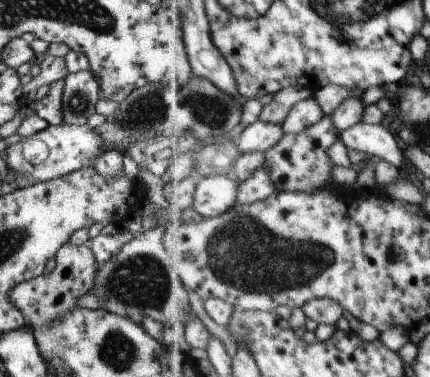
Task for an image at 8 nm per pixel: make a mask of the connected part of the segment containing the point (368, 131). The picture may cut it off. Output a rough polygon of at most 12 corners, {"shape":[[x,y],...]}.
{"shape":[[382,123],[356,124],[342,133],[348,149],[398,166],[401,140]]}

